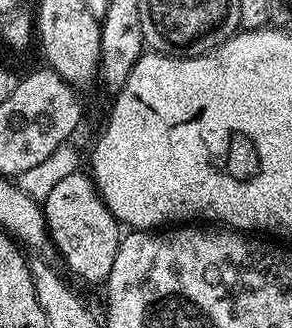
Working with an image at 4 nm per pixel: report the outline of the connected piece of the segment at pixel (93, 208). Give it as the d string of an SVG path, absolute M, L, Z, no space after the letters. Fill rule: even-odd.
M85 171L67 175L51 190L51 195L45 197L43 208L49 238L52 239L53 248L59 257L61 253L66 267L85 281L104 283L111 275L123 229L98 193L92 176Z

